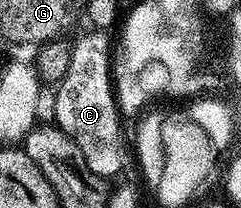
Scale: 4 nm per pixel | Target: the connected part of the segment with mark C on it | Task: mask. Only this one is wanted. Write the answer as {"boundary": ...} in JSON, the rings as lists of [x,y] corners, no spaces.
{"boundary":[[[88,29],[86,33],[87,34],[81,35],[76,42],[73,42],[73,45],[71,46],[71,59],[69,60],[69,72],[65,72],[65,76],[58,82],[57,89],[54,91],[55,117],[53,122],[54,125],[58,126],[60,130],[66,132],[67,135],[75,141],[77,148],[81,148],[81,156],[85,156],[85,164],[89,164],[89,168],[93,168],[93,172],[97,176],[111,180],[114,179],[114,174],[119,174],[123,170],[123,130],[119,127],[119,107],[121,106],[117,101],[116,91],[113,89],[113,78],[111,82],[111,70],[113,74],[113,62],[111,66],[111,42],[107,39],[107,37],[109,37],[108,31]]]}

